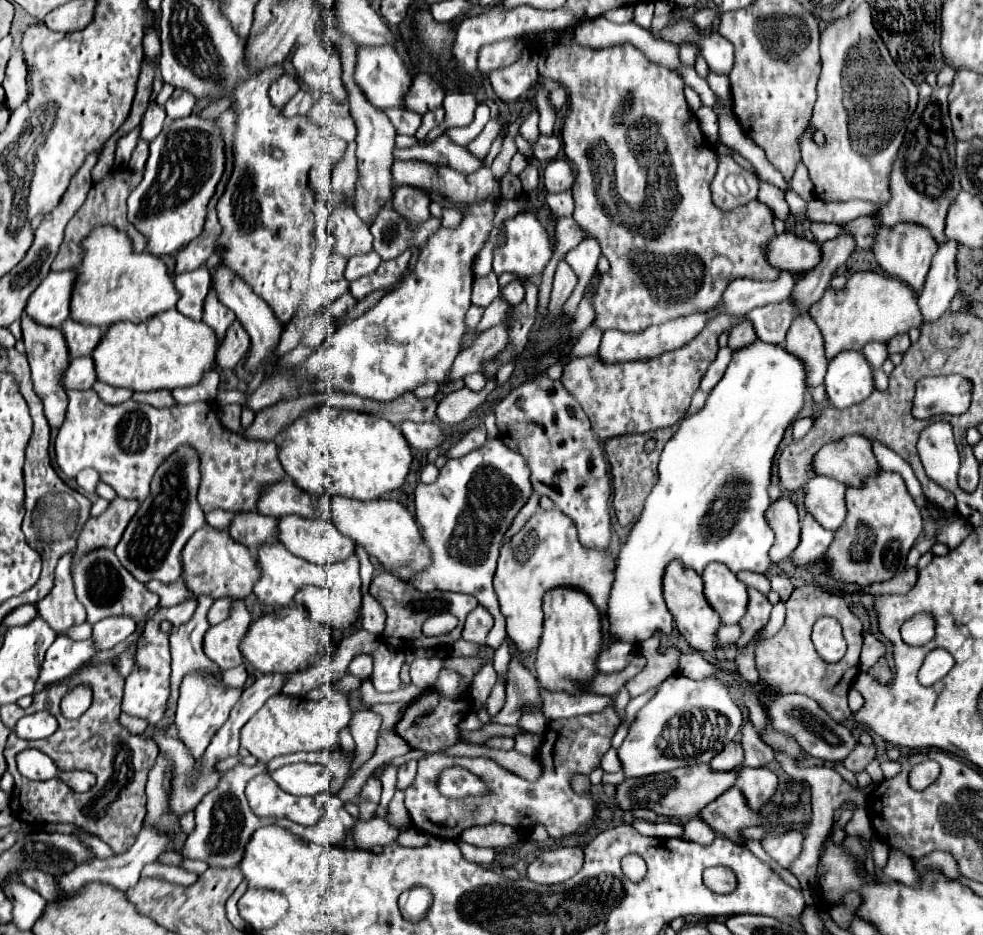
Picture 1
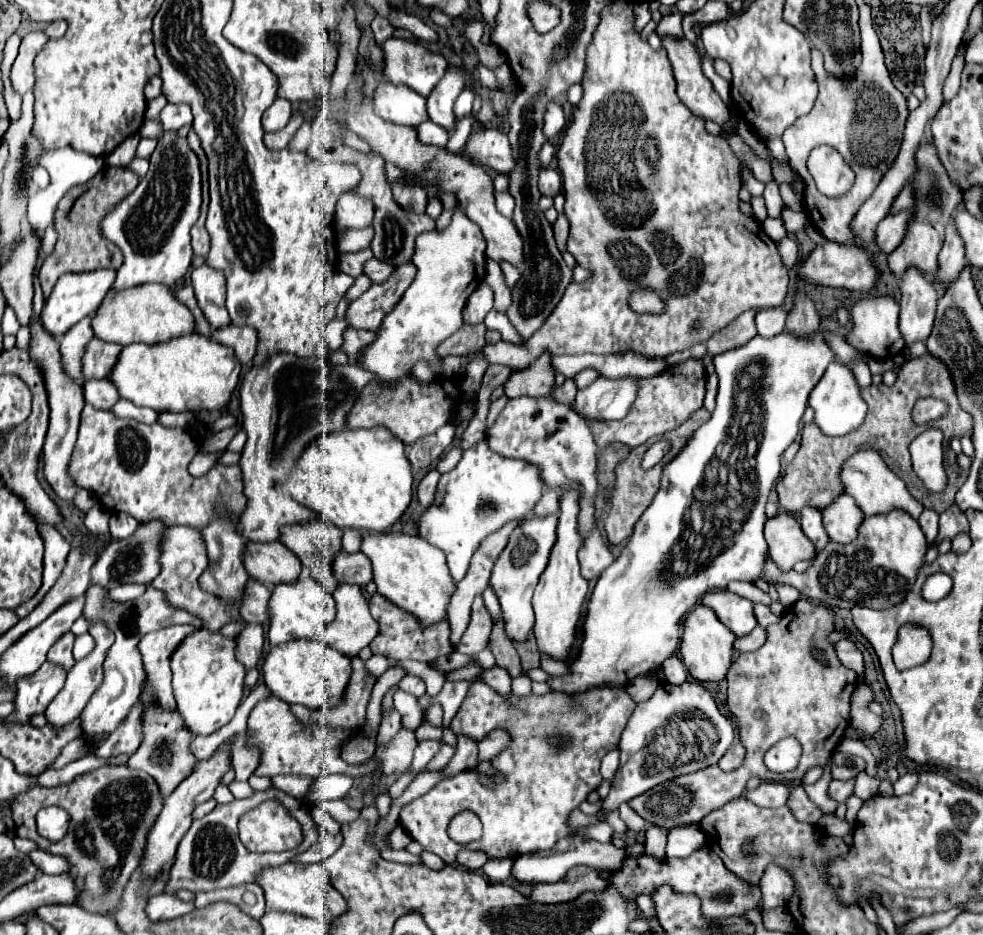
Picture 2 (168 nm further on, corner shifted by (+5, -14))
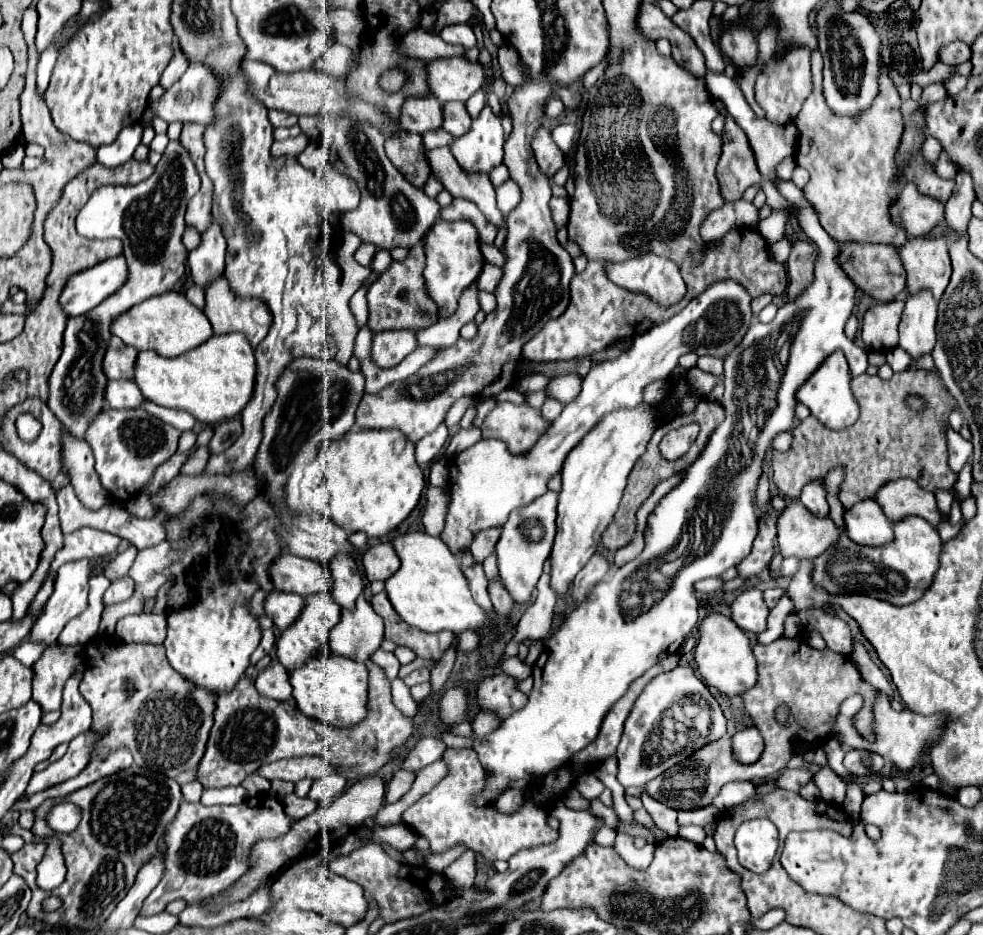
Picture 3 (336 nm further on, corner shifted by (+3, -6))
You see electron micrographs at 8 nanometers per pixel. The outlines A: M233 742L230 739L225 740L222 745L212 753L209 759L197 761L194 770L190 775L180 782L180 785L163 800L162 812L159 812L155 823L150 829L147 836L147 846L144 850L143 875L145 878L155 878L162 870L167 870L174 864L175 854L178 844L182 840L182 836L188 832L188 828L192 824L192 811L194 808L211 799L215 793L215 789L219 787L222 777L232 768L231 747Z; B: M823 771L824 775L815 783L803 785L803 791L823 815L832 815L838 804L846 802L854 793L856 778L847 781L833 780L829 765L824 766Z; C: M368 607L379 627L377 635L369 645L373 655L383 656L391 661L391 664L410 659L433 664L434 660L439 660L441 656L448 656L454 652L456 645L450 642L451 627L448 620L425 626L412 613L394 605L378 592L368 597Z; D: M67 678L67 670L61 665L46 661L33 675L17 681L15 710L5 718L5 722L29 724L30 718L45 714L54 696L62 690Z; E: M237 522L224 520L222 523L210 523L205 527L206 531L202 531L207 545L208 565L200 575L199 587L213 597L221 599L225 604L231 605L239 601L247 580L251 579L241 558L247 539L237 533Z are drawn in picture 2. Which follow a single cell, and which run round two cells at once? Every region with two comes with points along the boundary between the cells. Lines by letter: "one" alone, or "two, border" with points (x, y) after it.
A: one
B: two, border (833, 780), (828, 784), (827, 790), (828, 794), (838, 803)
C: one
D: one
E: one

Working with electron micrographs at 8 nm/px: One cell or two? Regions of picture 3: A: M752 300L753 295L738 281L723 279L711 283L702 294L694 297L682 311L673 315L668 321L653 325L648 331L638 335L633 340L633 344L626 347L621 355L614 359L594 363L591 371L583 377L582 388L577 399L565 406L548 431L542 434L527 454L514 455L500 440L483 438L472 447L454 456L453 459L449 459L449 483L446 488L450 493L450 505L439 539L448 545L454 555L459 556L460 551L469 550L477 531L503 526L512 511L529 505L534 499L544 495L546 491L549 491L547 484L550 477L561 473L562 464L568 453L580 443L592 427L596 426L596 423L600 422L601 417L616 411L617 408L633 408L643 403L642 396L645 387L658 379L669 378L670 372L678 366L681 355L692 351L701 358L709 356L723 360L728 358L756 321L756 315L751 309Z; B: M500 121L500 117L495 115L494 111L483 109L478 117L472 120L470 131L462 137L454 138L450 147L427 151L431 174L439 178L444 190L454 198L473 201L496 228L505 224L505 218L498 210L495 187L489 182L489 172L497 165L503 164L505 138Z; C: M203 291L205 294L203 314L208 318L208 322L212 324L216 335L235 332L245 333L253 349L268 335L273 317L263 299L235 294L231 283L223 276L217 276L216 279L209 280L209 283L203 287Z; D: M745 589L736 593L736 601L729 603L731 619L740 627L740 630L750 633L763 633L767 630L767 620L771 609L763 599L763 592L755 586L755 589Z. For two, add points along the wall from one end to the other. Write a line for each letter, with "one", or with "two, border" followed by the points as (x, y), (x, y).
A: one
B: two, border (450, 147), (450, 152), (462, 171), (488, 173)
C: one
D: one

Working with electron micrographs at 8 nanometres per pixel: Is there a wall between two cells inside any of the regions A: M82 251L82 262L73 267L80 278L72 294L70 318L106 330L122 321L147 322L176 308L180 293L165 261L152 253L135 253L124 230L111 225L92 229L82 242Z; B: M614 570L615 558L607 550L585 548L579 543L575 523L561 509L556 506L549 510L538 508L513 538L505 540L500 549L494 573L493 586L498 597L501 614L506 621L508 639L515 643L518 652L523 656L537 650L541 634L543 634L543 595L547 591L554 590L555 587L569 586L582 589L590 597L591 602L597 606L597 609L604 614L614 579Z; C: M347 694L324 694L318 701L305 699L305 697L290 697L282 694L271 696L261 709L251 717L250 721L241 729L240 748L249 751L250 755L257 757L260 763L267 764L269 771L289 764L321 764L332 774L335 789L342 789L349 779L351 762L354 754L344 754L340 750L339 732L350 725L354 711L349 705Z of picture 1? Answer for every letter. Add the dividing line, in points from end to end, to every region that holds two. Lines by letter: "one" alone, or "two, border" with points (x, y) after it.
A: one
B: one
C: two, border (339, 750), (337, 749), (333, 753), (329, 751), (290, 752), (275, 756), (265, 763)

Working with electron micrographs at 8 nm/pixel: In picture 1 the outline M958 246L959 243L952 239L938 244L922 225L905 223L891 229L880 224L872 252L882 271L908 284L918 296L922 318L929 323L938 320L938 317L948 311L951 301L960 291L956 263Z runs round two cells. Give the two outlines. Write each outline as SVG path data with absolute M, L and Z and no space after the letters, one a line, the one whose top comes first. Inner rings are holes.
M905 223L891 229L880 224L875 244L872 245L872 252L879 266L882 267L882 271L888 276L908 284L912 292L918 296L920 290L923 289L933 256L935 256L938 247L939 244L933 240L929 230L922 225Z
M946 239L939 244L933 256L923 289L918 293L918 305L924 322L942 317L960 291L956 263L958 246L957 241Z

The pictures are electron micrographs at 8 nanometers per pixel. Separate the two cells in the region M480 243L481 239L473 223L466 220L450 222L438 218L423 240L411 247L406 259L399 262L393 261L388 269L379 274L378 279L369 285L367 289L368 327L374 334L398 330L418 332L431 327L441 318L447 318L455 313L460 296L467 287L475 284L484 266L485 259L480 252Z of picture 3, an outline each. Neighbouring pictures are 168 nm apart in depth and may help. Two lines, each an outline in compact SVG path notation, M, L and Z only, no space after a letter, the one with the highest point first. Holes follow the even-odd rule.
M438 218L423 237L425 242L425 266L423 276L426 280L428 296L439 308L441 318L447 318L458 308L460 296L467 287L477 281L485 259L480 252L478 231L473 223L466 220L444 221Z
M421 240L411 247L409 255L402 261L393 261L378 279L367 289L368 327L374 334L381 331L423 331L438 322L441 317L436 302L428 296L426 280L423 276L425 266L425 242Z

